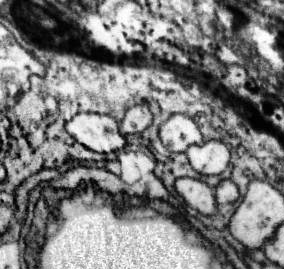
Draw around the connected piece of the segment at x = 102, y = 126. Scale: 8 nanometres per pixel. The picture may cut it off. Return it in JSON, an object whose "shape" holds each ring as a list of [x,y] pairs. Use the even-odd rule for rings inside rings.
{"shape":[[[76,114],[66,124],[68,134],[82,146],[94,152],[116,152],[126,146],[124,136],[118,132],[118,122],[106,114]]]}

